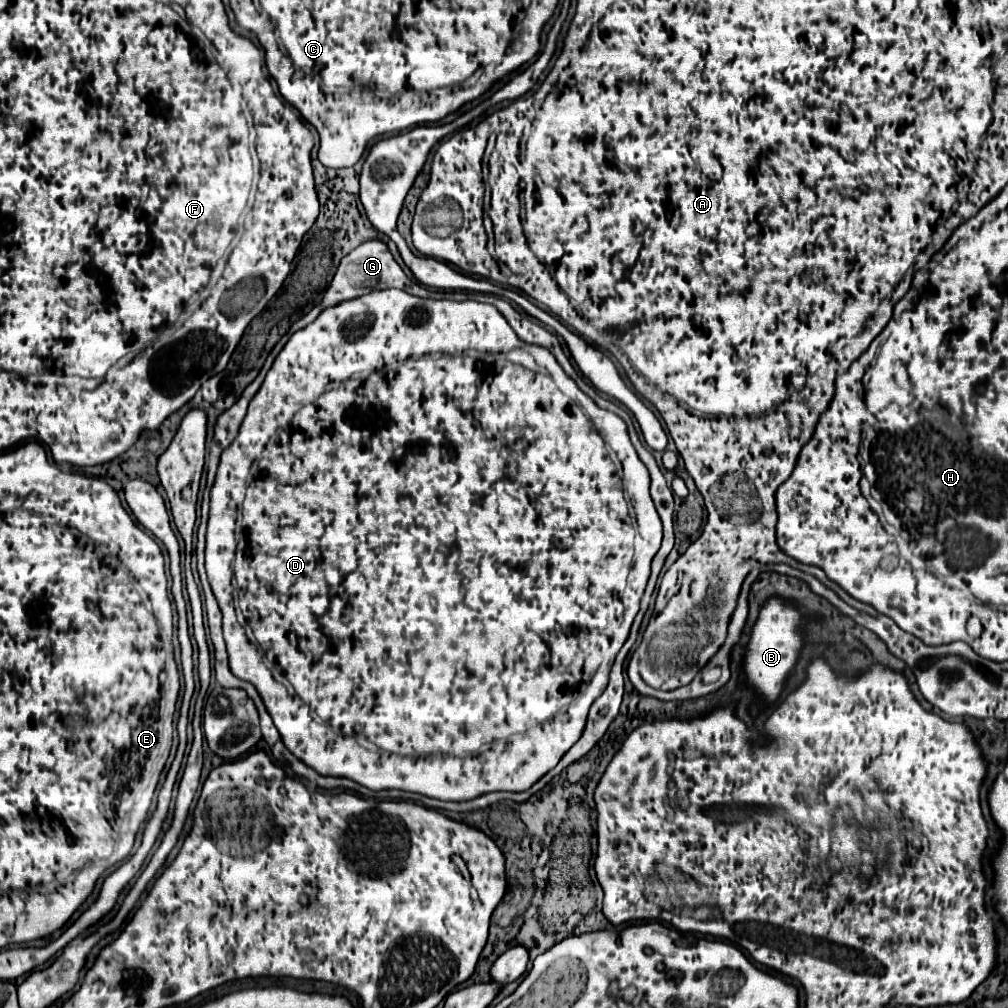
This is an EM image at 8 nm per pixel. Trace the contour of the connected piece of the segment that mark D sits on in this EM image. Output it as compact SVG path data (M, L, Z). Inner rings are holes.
M387 289L387 291L371 291L371 293L367 293L367 295L363 295L363 297L357 297L357 299L351 299L351 301L345 301L345 303L341 303L341 305L335 305L335 307L331 307L331 309L325 309L325 311L321 311L321 315L319 315L319 317L317 317L317 319L315 319L315 321L313 321L313 323L309 323L309 325L307 325L307 327L303 327L303 329L299 329L299 331L297 331L297 333L293 333L293 335L291 335L291 339L289 339L289 341L287 341L287 345L285 345L285 347L283 347L283 349L281 349L281 353L279 353L279 355L277 355L277 359L275 359L275 361L273 361L273 367L271 367L271 369L269 369L269 373L267 373L267 377L265 377L265 381L263 381L263 385L261 385L261 389L259 389L259 391L257 391L257 395L255 395L255 397L253 397L253 401L251 401L251 405L249 405L249 409L247 409L247 415L245 415L245 419L243 419L243 425L241 425L241 429L239 429L239 435L237 435L237 439L235 439L235 441L233 441L233 445L231 445L231 447L227 447L227 449L225 449L225 451L223 451L223 455L221 455L221 463L219 463L219 469L217 469L217 477L215 477L215 482L214 482L214 485L213 485L213 487L212 487L212 488L211 488L211 503L209 503L209 523L207 523L207 547L205 547L205 567L207 567L207 577L209 577L209 583L211 583L211 589L213 589L213 595L215 595L215 599L217 599L217 603L219 603L219 609L221 609L221 613L223 613L223 635L225 635L225 643L227 643L227 653L229 653L229 669L231 669L231 673L233 673L233 675L235 675L235 677L239 677L239 679L243 679L243 681L249 681L249 683L251 683L251 685L253 685L253 687L255 687L255 689L257 689L257 691L259 691L259 695L261 695L261 699L263 699L263 703L265 703L265 707L267 707L267 711L269 711L269 715L271 715L271 719L273 719L273 723L275 723L275 727L277 727L277 731L279 731L279 735L281 735L281 739L283 739L283 745L285 745L285 747L287 747L287 749L289 749L289 751L291 751L291 753L293 753L293 755L295 755L295 757L297 757L297 759L299 759L299 761L303 761L303 763L305 763L305 765L309 765L309 767L311 767L311 769L315 769L315 771L317 771L317 773L319 773L319 775L331 775L331 777L345 777L345 779L351 779L351 781L355 781L355 783L359 783L359 785L363 785L363 787L367 787L367 789L373 789L373 791L381 791L381 789L399 789L399 791L411 791L411 793L419 793L419 795L427 795L427 797L431 797L431 799L441 799L441 801L469 801L469 799L475 799L475 797L481 797L481 795L485 795L485 793L491 793L491 791L517 791L517 793L521 793L521 791L527 791L527 789L531 789L531 785L533 785L533 783L535 783L535 781L539 781L539 779L541 779L541 777L543 777L543 775L545 775L545 773L547 773L547 771L551 771L551 769L553 769L553 767L555 767L555 765L557 765L557 763L559 763L559 759L561 759L561 757L563 757L563 755L565 755L565 753L567 753L567 751L569 751L569 749L571 749L571 747L573 747L573 745L575 745L575 743L577 743L577 741L579 741L579 737L581 737L581 733L583 733L583 729L585 729L585 721L587 721L587 711L589 711L589 707L591 707L591 695L593 695L593 701L595 701L595 699L597 699L597 697L599 697L599 695L601 695L601 693L603 693L603 689L605 689L605 687L607 687L607 684L608 684L608 681L609 681L609 671L611 671L611 665L613 665L613 661L615 661L615 655L617 655L617 653L619 653L619 649L621 649L621 647L623 647L623 643L625 643L625 641L627 641L627 638L628 638L628 637L629 637L629 631L630 631L630 629L631 629L631 626L632 626L632 623L633 623L633 621L634 621L634 618L635 618L635 616L636 616L636 614L637 614L637 613L638 613L638 611L639 611L639 608L640 608L640 601L641 601L641 598L642 598L642 596L643 596L643 594L644 594L644 591L645 591L645 587L646 587L646 585L647 585L647 582L648 582L648 579L649 579L649 576L650 576L650 572L651 572L651 571L650 571L650 570L651 570L651 562L652 562L652 559L653 559L653 557L654 557L654 556L655 556L655 555L656 555L656 553L657 553L657 552L658 552L658 550L659 550L659 548L660 548L660 546L661 546L661 531L663 531L663 529L661 529L661 519L660 519L660 517L659 517L659 515L657 515L657 511L655 511L655 505L653 505L653 499L651 499L651 495L649 495L649 473L647 473L647 467L645 467L645 465L643 465L643 463L641 463L641 461L639 461L639 457L637 457L637 453L635 453L635 447L633 447L633 445L631 445L631 441L629 441L629 435L627 435L627 425L625 425L625 423L623 423L623 419L619 419L619 417L617 417L617 415L615 415L615 413L611 413L611 411L605 411L605 409L599 409L599 407L597 407L597 405L595 405L595 401L593 401L593 399L591 399L591 397L587 397L587 395L585 395L585 393L583 393L583 391L581 391L581 389L579 389L579 387L578 387L578 386L577 386L577 384L576 384L576 383L575 383L575 381L573 381L573 380L572 380L572 379L571 379L571 378L570 378L570 377L569 377L569 376L568 376L568 375L567 375L567 374L566 374L566 373L565 373L565 372L564 372L564 370L563 370L563 368L562 368L562 367L561 367L561 366L560 366L560 365L559 365L559 363L558 363L558 362L557 362L557 360L556 360L556 359L555 359L555 357L554 357L554 355L553 355L553 354L552 354L552 353L551 353L551 352L550 352L550 351L549 351L549 350L548 350L548 349L545 349L545 348L544 348L544 347L541 347L541 346L539 346L539 345L534 345L534 344L527 344L527 343L523 343L523 341L521 341L521 339L519 339L519 337L517 337L517 335L515 335L515 331L513 331L513 329L511 329L511 327L509 327L509 323L507 323L507 321L505 321L505 317L503 317L503 315L501 315L501 313L499 313L499 311L497 311L497 309L495 309L495 307L493 307L493 305L485 305L485 303L477 303L477 301L463 301L463 303L457 303L457 301L435 301L435 299L419 299L419 297L413 297L413 295L409 295L409 293L405 293L405 291L401 291L401 289ZM241 503L243 503L243 523L241 523L241 529L243 529L243 535L245 535L245 537L243 537L243 539L245 539L245 549L243 549L243 558L236 558L236 559L235 559L235 545L237 545L237 539L235 539L235 537L233 537L233 535L235 535L235 517L237 517L237 507L239 507L239 505L241 505ZM231 577L233 577L233 579L232 579L232 587L233 587L233 592L232 592L232 597L233 597L233 600L234 600L234 604L235 604L235 606L236 606L236 607L237 607L237 613L238 613L238 617L242 617L242 616L243 616L243 617L244 617L244 618L245 618L245 619L247 619L247 623L248 623L248 627L251 627L251 629L253 629L253 633L255 633L255 637L257 637L257 642L258 642L258 644L259 644L259 647L261 647L261 651L259 651L259 649L257 649L257 647L255 647L255 645L251 645L251 643L249 643L249 639L247 639L247 637L245 637L245 629L243 629L243 627L241 627L241 625L239 625L239 623L237 623L237 621L235 621L235 607L233 607L233 601L231 601ZM259 655L263 655L263 657L265 657L265 659L267 659L267 661L269 661L269 663L271 663L271 665L273 665L273 667L275 667L275 669L277 669L277 671L279 671L279 673L281 673L281 677L285 677L285 679L287 679L287 683L289 683L289 685L285 685L285 683L279 683L279 681L277 681L277 679L275 679L275 677L273 677L273 673L271 673L271 669L269 669L269 667L267 667L267 665L265 665L265 661L263 661L263 657L259 657Z

